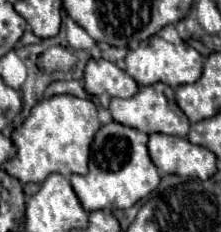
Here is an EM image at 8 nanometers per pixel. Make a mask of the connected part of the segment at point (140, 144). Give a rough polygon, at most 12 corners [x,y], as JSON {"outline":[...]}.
{"outline":[[107,123],[87,175],[85,211],[129,209],[159,185],[147,133]]}

